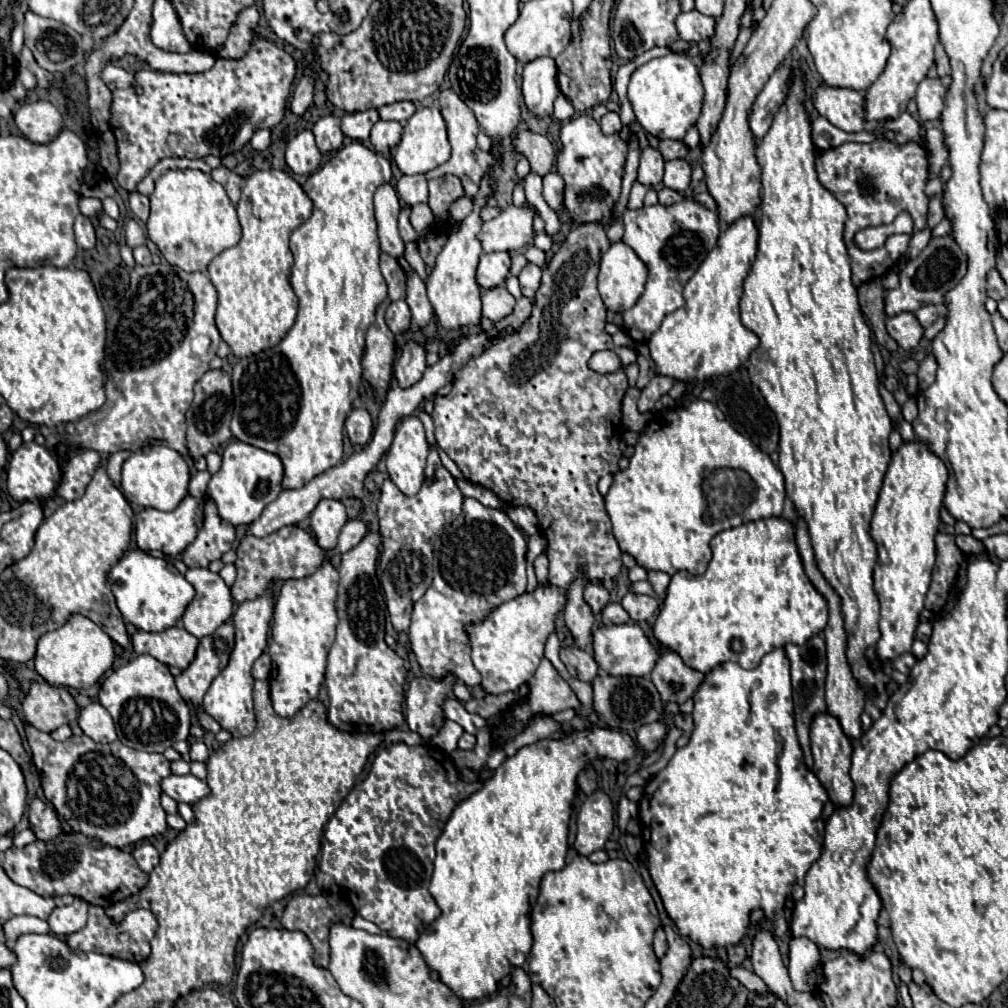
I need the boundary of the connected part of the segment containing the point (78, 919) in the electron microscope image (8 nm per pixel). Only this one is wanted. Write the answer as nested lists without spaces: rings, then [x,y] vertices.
[[[75,898],[73,904],[69,904],[69,906],[55,908],[51,912],[51,916],[47,918],[51,932],[57,936],[69,936],[73,932],[79,932],[81,928],[85,928],[87,908],[89,908],[89,904],[83,898]]]

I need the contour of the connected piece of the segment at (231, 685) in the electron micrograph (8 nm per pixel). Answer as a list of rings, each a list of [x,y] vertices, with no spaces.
[[[273,586],[265,596],[259,596],[253,602],[243,602],[237,606],[233,614],[235,624],[235,648],[231,652],[229,664],[225,670],[213,680],[209,692],[203,700],[203,710],[215,718],[223,730],[229,730],[233,736],[249,736],[255,730],[255,712],[253,712],[253,682],[251,676],[253,662],[263,654],[267,646],[267,634],[269,634],[269,622],[273,616]]]

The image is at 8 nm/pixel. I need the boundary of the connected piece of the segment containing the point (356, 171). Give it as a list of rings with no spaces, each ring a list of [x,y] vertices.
[[[357,140],[339,148],[317,172],[307,178],[305,192],[313,200],[313,214],[291,234],[291,252],[295,258],[291,286],[299,298],[295,324],[275,348],[241,358],[233,366],[231,378],[235,410],[231,432],[241,442],[273,452],[283,460],[283,488],[301,488],[317,474],[323,474],[341,462],[343,424],[361,384],[365,332],[375,322],[375,308],[387,298],[387,284],[379,270],[373,194],[375,188],[389,184],[391,178],[391,162]]]

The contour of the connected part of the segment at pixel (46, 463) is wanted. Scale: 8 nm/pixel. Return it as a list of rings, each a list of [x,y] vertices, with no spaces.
[[[35,442],[21,444],[9,460],[7,490],[17,502],[47,500],[61,482],[61,470],[51,452]]]

